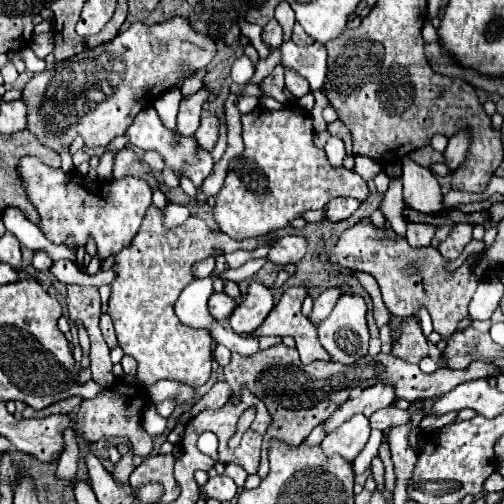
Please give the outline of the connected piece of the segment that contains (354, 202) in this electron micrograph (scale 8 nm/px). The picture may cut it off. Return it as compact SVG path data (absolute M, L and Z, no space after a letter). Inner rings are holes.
M338 197L332 199L326 207L324 207L324 219L330 223L340 223L346 221L354 215L354 211L360 207L358 199L346 199L346 197Z

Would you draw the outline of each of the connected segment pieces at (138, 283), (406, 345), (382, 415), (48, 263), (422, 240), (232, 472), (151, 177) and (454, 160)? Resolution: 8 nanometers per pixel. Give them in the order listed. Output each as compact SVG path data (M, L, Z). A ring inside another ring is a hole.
M150 207L142 221L142 235L132 239L132 245L114 255L114 271L118 273L112 283L108 315L114 321L118 345L122 351L138 361L138 381L146 387L160 379L182 381L190 387L200 387L210 377L212 349L210 335L204 329L190 329L178 321L174 303L180 291L194 281L190 269L194 263L212 255L214 249L232 253L236 249L252 251L262 247L266 239L234 241L224 233L214 233L198 217L190 217L176 231L162 225L164 211Z
M392 317L390 327L402 329L402 335L392 349L394 357L400 357L408 363L418 363L424 355L428 355L428 341L414 317Z
M386 407L370 417L370 427L378 429L378 431L386 429L388 425L406 425L406 423L408 423L408 413L402 409Z
M34 251L34 257L32 257L32 265L40 271L48 271L52 267L52 257L46 253L46 251Z
M408 223L408 233L406 233L406 241L408 245L412 245L414 249L420 247L428 247L432 237L436 233L434 225L426 225L426 223Z
M234 463L227 464L224 470L224 475L229 476L234 480L238 487L238 493L243 491L248 473L242 467Z
M124 147L118 155L116 155L116 163L114 163L114 177L140 177L144 181L148 181L150 189L160 189L160 181L156 179L156 175L152 173L152 169L148 169L146 165L142 165L140 157L134 153L134 149Z
M456 133L450 141L448 141L448 147L444 151L444 163L448 165L448 169L456 171L458 165L464 161L468 153L468 137L462 133Z

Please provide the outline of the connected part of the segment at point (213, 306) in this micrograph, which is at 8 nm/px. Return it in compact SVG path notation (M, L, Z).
M212 293L212 297L208 299L208 311L210 311L212 317L218 319L218 321L228 319L236 305L238 305L238 303L236 303L234 299L230 299L226 293Z

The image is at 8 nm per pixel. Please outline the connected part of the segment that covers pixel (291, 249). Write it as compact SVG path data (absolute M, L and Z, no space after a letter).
M288 235L276 241L276 245L268 253L268 259L276 265L298 263L306 255L306 247L308 241L302 235Z

